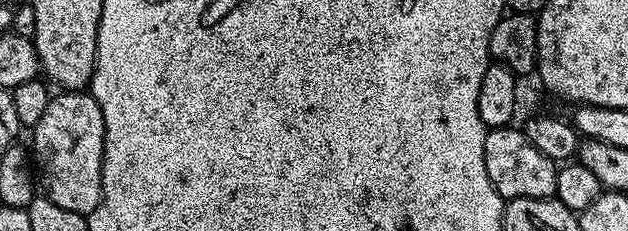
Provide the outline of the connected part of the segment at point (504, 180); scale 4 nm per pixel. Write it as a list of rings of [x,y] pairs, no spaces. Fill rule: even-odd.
[[[515,125],[493,126],[486,133],[486,148],[482,148],[482,156],[486,160],[486,176],[490,176],[490,184],[500,193],[500,197],[529,198],[542,200],[556,197],[557,163],[552,162],[530,140],[526,140],[523,129]]]

